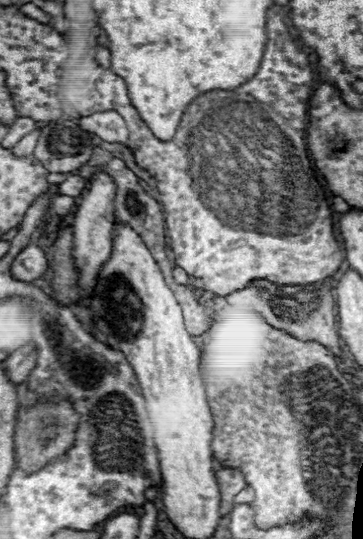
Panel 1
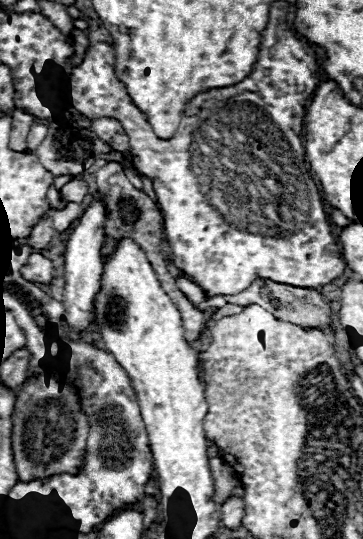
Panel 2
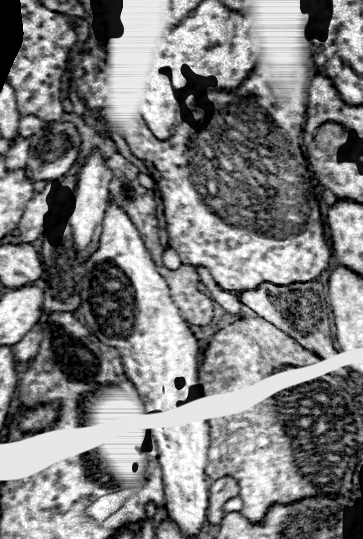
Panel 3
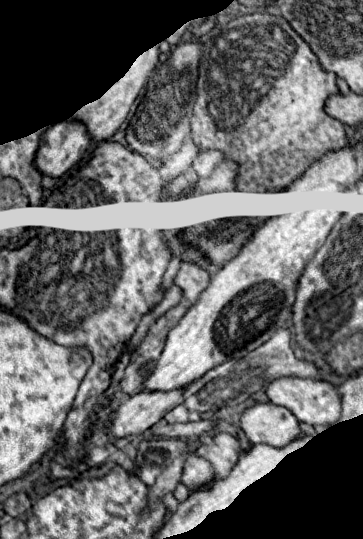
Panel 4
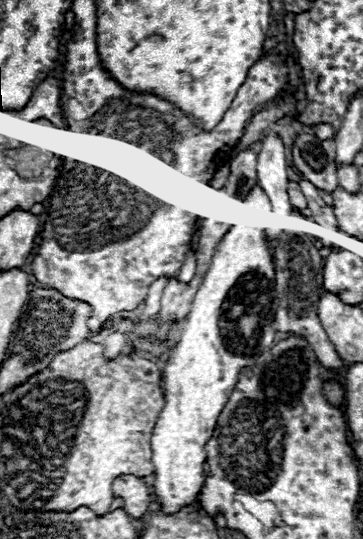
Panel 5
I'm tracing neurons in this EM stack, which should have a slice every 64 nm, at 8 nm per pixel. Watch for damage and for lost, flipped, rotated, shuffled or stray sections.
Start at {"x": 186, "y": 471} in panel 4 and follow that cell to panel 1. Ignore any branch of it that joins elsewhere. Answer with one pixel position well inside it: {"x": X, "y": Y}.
{"x": 25, "y": 147}

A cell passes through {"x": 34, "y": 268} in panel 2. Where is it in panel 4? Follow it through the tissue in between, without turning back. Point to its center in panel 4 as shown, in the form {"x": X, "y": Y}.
{"x": 268, "y": 421}

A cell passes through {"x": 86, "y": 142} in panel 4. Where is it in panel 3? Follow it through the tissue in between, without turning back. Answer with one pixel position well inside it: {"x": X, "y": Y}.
{"x": 359, "y": 240}

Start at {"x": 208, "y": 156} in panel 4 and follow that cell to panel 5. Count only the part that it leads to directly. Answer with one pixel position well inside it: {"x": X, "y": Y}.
{"x": 117, "y": 342}

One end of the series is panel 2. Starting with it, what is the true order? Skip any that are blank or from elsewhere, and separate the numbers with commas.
2, 1, 3, 5, 4

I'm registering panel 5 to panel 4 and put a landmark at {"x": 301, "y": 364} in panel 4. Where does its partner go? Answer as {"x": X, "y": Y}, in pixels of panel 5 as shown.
{"x": 313, "y": 338}

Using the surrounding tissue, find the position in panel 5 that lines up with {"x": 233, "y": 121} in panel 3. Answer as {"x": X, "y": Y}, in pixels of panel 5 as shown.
{"x": 129, "y": 112}

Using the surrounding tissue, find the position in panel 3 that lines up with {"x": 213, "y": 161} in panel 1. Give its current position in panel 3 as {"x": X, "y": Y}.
{"x": 214, "y": 161}

